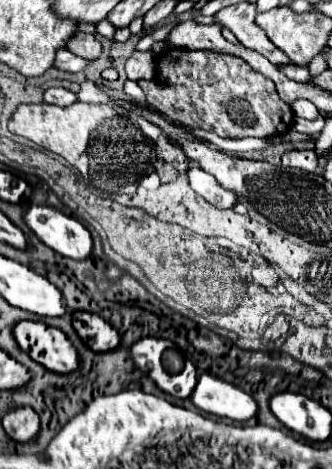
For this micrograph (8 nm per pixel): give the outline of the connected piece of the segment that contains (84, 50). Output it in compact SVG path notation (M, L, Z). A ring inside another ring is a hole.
M80 30L66 42L66 48L72 54L76 54L80 58L86 58L86 60L96 60L102 52L100 42L92 34L86 34L86 32L80 32Z

